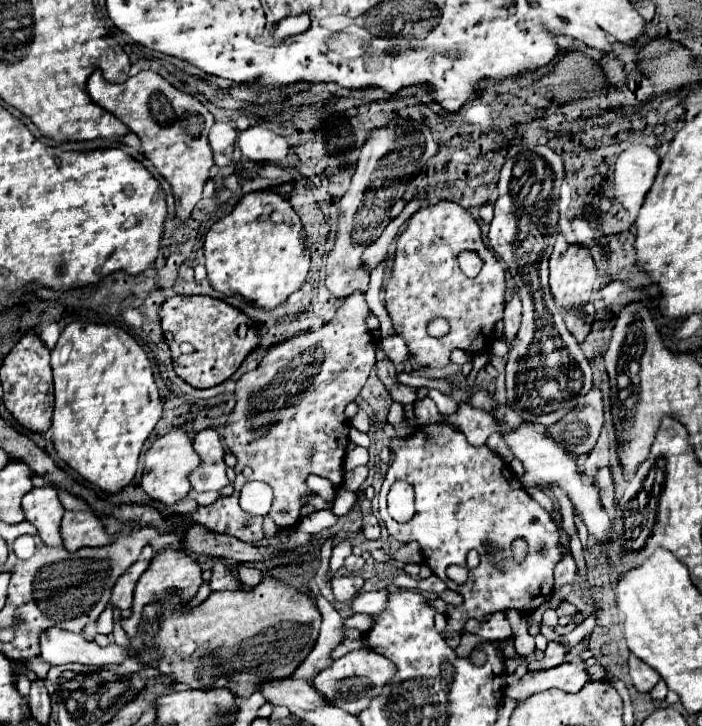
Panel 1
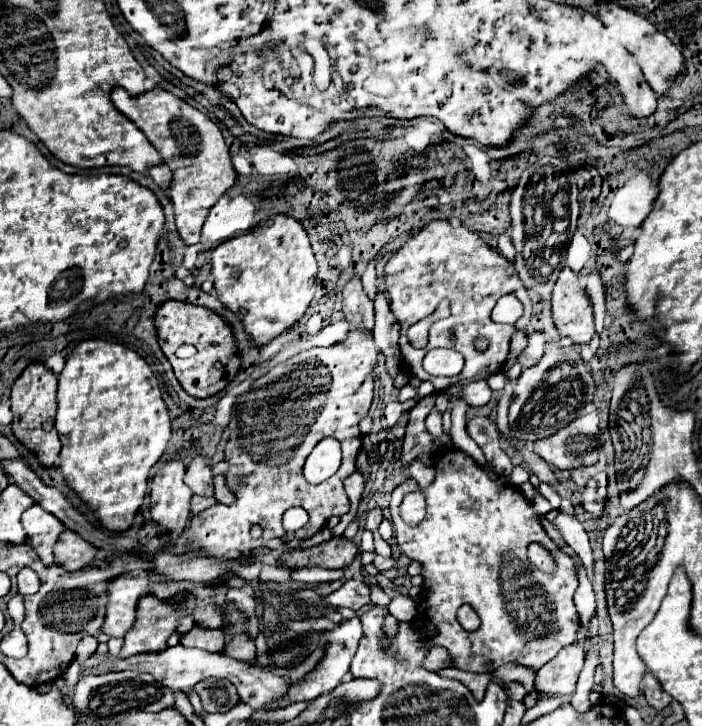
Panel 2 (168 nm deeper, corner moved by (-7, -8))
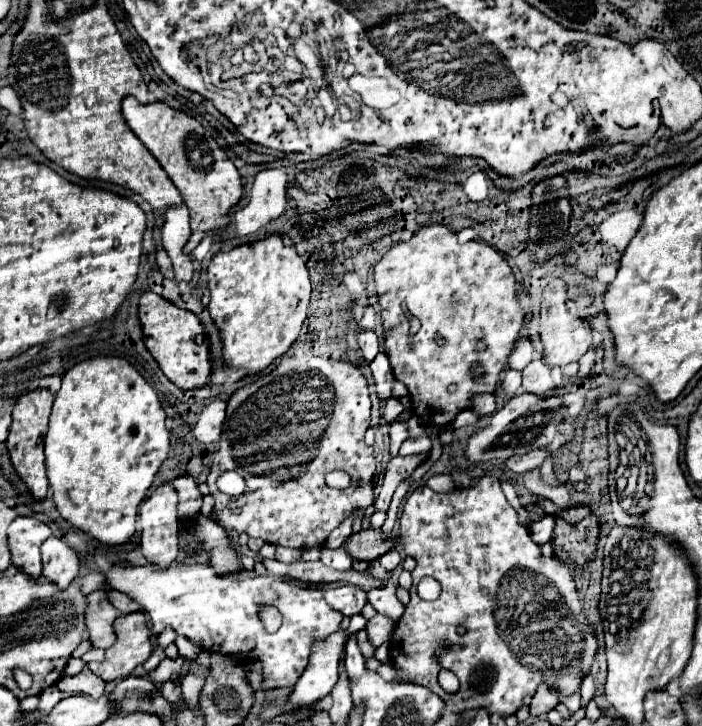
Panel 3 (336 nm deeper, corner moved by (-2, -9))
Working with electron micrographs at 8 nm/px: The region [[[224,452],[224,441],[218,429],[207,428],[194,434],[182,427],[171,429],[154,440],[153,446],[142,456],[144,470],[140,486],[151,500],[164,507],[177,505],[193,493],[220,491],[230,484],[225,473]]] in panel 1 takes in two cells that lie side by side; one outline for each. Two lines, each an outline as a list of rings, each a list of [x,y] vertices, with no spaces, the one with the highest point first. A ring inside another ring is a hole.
[[[186,428],[171,429],[168,434],[154,440],[153,446],[142,456],[142,462],[144,470],[140,486],[154,502],[160,502],[164,507],[177,505],[187,495],[193,494],[188,476],[190,472],[197,469],[200,459],[193,448],[191,434],[186,431]]]
[[[207,428],[191,434],[193,448],[199,455],[200,464],[190,472],[188,479],[193,493],[220,491],[230,484],[225,473],[224,441],[218,429]]]

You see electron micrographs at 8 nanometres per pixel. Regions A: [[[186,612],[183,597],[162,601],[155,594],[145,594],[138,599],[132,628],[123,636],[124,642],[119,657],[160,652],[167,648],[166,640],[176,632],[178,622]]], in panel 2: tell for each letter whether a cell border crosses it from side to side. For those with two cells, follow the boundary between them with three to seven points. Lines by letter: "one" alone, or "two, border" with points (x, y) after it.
A: one

